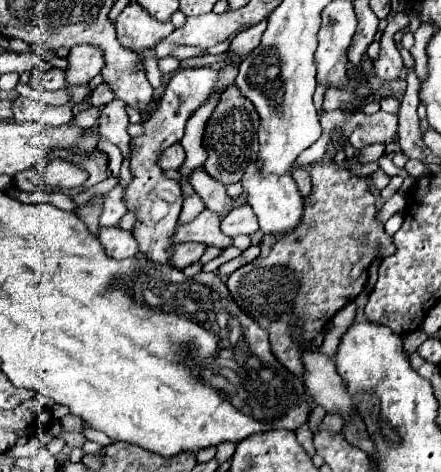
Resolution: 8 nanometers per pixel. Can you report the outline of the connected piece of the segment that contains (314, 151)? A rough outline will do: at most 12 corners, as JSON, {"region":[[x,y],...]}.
{"region":[[362,110],[322,112],[322,136],[298,156],[316,162],[336,130],[360,150],[394,144],[398,116]]}

